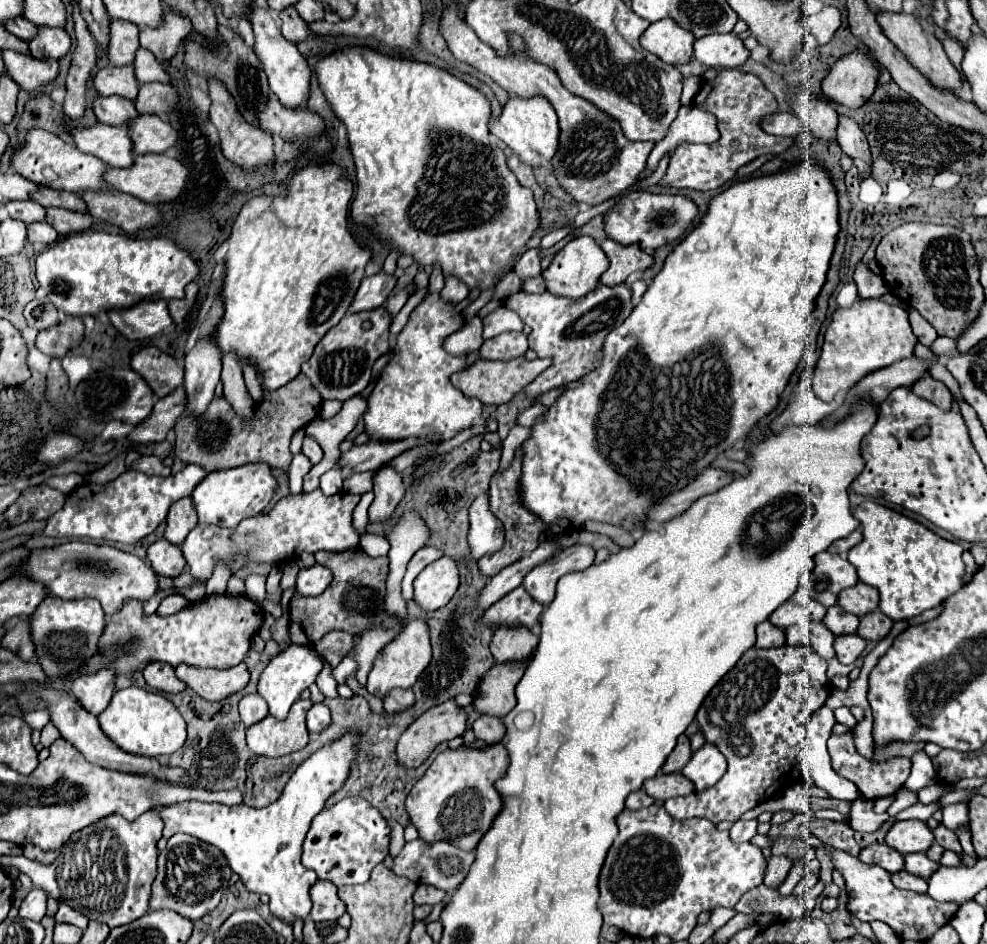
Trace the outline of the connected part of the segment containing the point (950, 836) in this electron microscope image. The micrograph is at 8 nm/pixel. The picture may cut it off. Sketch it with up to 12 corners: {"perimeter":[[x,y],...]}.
{"perimeter":[[940,823],[932,833],[944,849],[962,853],[954,831]]}

